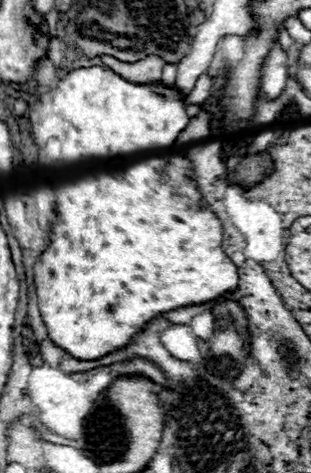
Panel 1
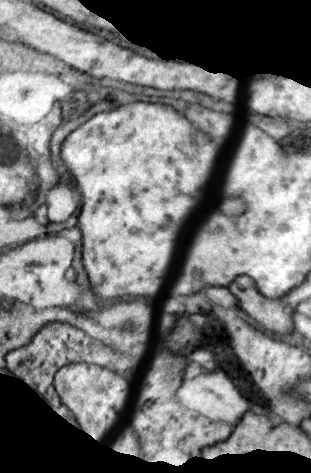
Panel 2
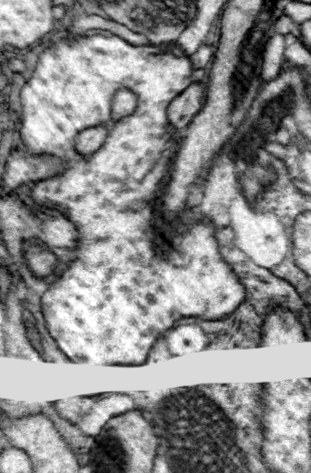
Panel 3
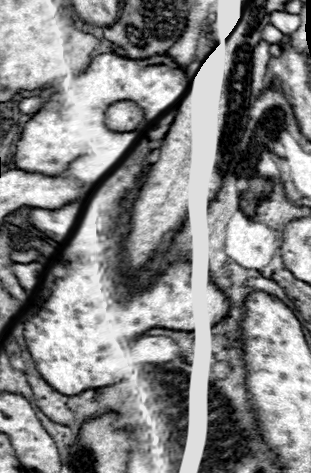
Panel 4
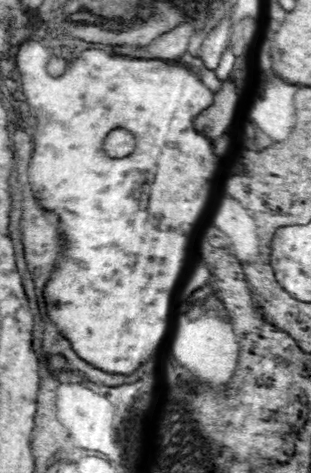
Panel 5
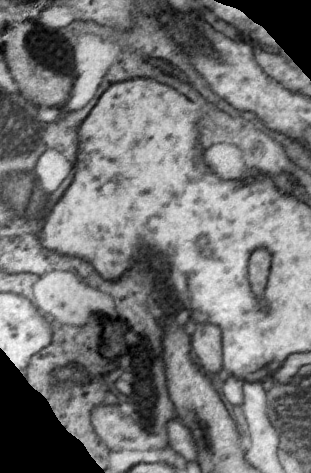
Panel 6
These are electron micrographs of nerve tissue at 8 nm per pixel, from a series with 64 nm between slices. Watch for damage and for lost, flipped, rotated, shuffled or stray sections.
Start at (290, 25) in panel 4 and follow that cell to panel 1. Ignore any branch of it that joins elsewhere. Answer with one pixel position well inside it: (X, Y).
(299, 34)

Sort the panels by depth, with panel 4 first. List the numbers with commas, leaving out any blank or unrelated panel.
4, 3, 6, 1, 5, 2

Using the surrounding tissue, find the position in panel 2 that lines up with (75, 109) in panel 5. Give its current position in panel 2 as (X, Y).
(290, 182)

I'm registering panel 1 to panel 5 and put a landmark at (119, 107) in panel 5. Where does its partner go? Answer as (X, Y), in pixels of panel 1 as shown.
(112, 136)

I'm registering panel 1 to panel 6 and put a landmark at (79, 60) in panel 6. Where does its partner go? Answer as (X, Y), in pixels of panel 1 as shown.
(86, 411)

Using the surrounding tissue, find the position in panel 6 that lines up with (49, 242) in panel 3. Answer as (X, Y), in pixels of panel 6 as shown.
(218, 149)

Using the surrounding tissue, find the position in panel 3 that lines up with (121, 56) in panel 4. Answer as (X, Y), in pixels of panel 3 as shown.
(130, 40)

